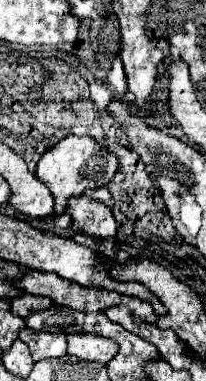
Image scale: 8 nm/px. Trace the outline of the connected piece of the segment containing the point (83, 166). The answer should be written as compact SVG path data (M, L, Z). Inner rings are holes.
M71 134L41 156L41 160L37 162L35 176L53 192L53 200L55 200L53 218L55 218L65 214L69 198L83 196L85 188L97 188L107 184L115 176L115 170L117 170L115 154L111 154L105 146L99 146L91 136Z

